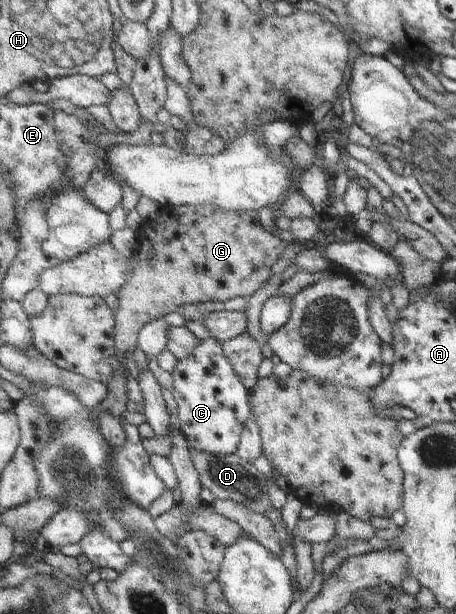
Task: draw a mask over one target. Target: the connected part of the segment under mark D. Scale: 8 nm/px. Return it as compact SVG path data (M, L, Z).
M189 446L189 452L191 452L191 460L199 471L204 487L208 488L215 498L235 500L239 504L252 506L261 513L269 510L269 508L273 509L265 475L257 470L254 465L241 460L237 454L209 454L209 452L195 450L193 446Z

